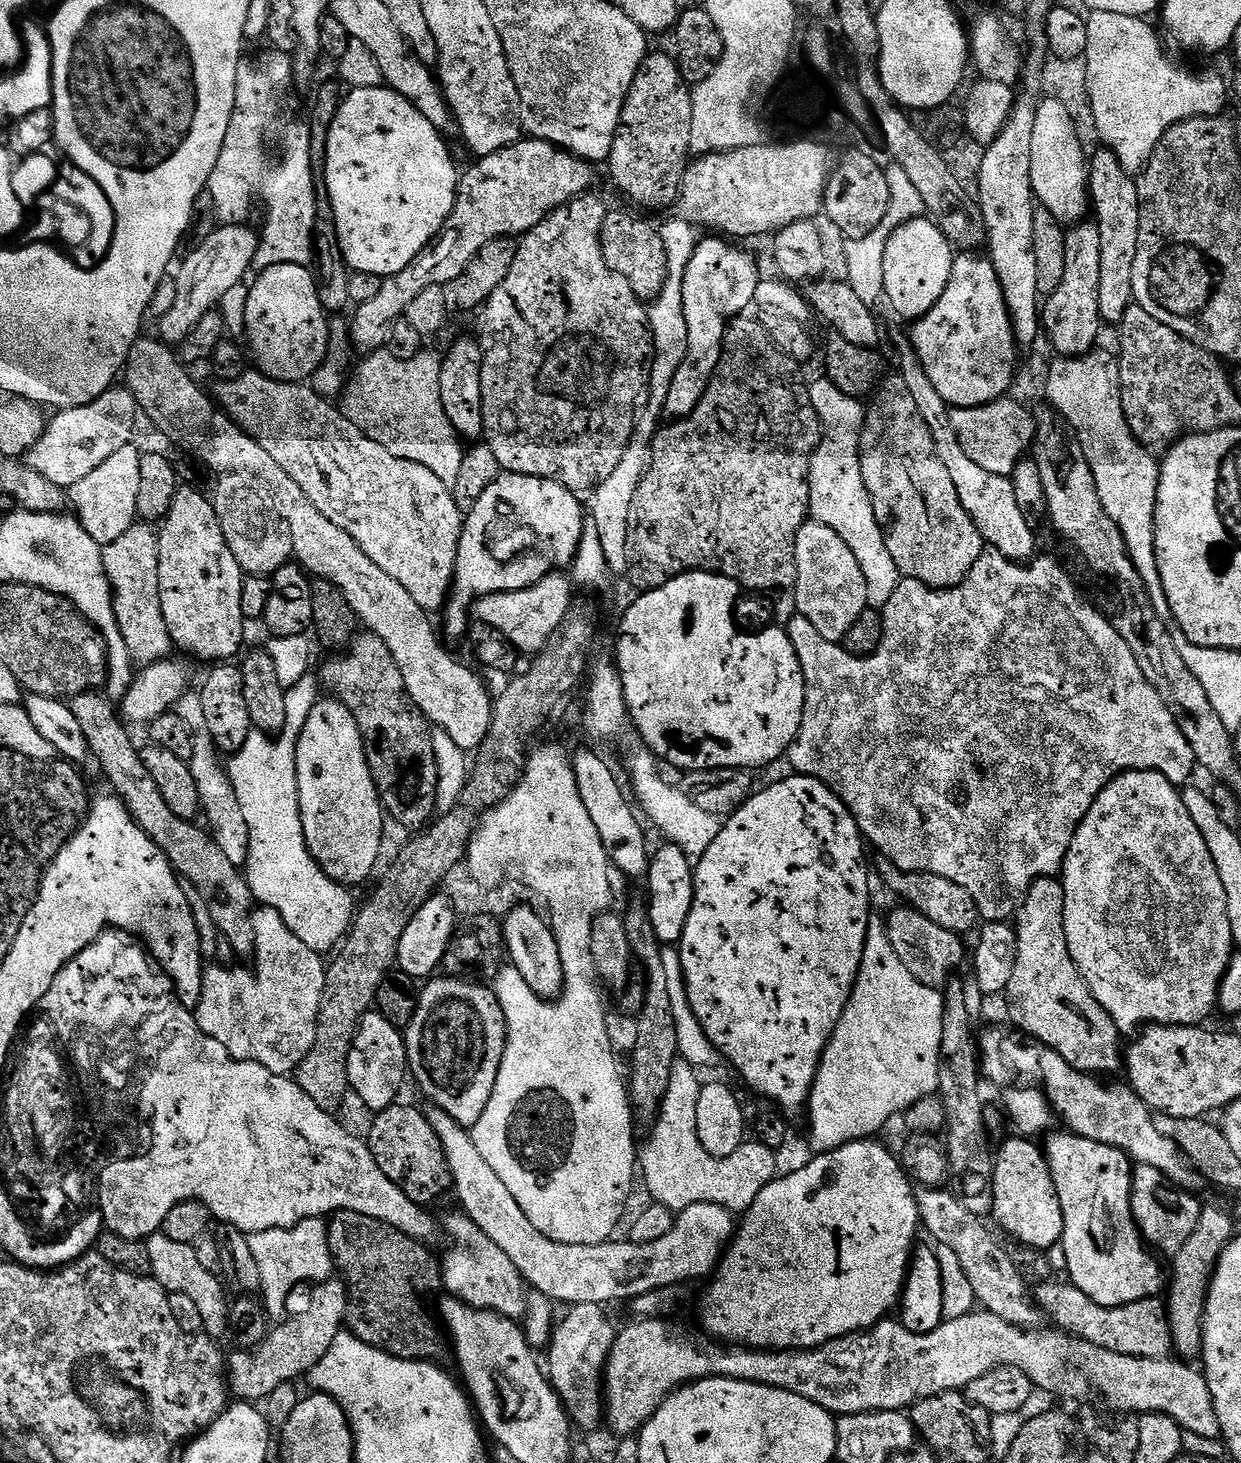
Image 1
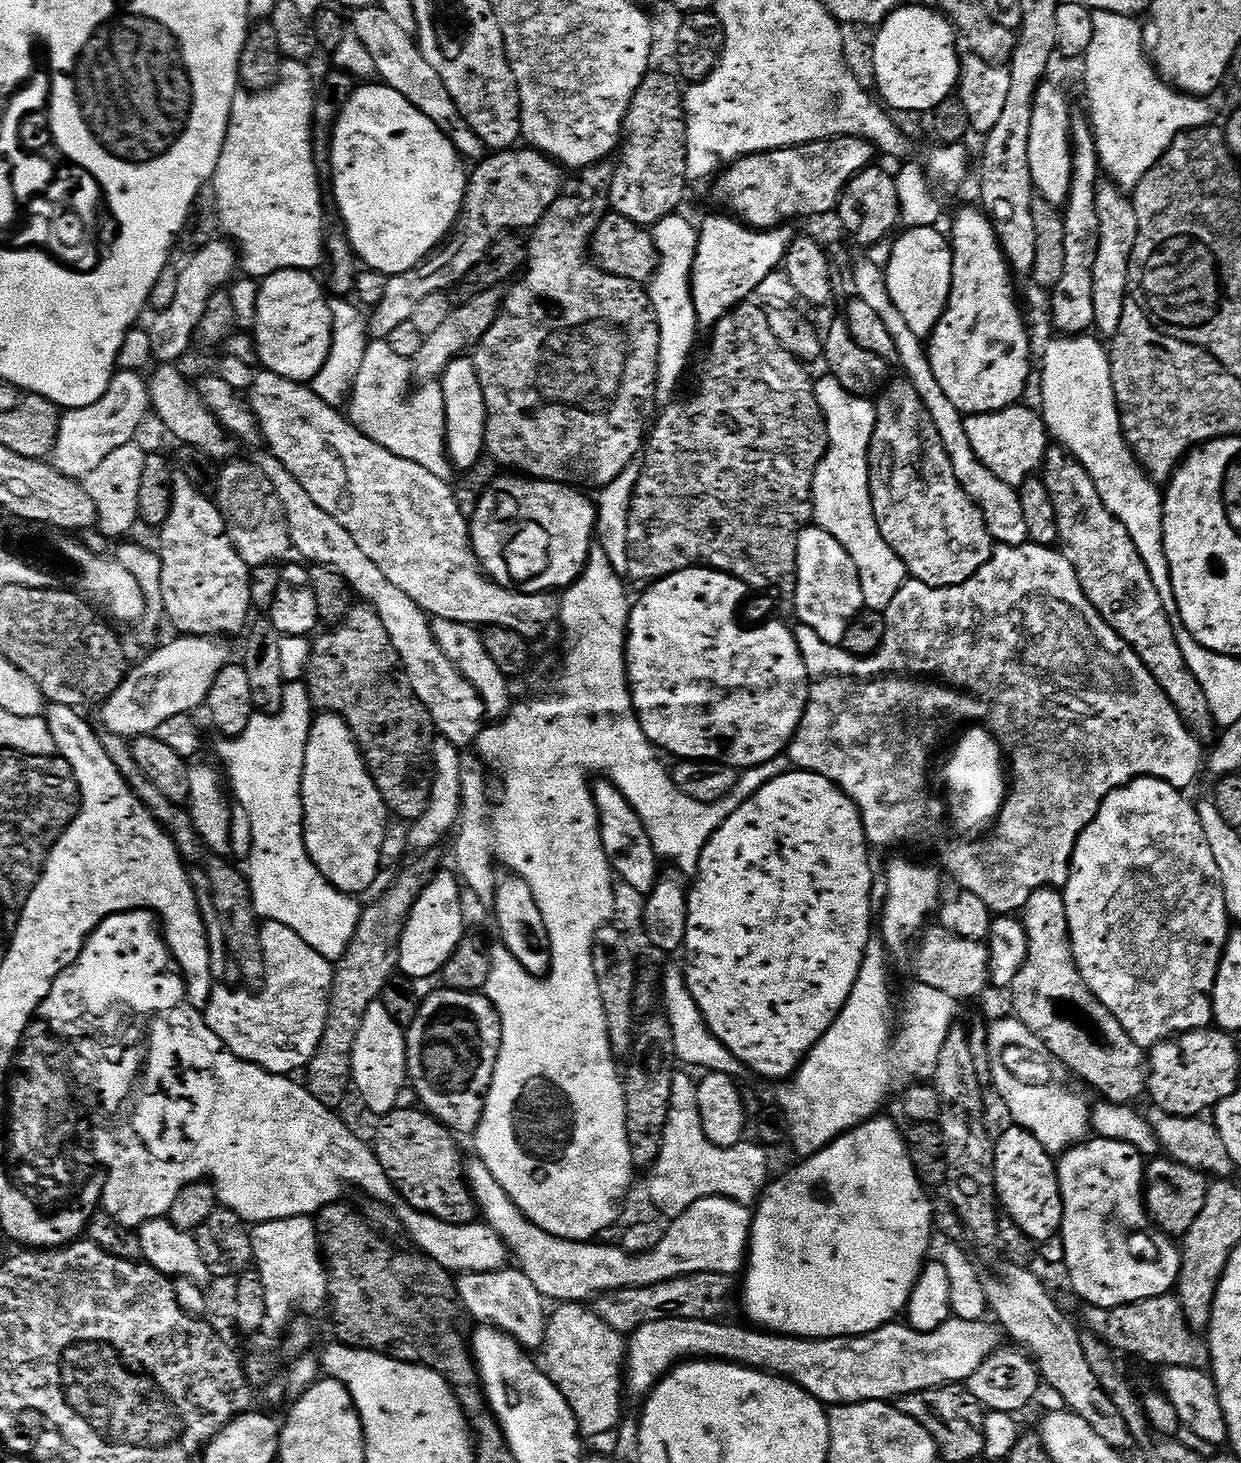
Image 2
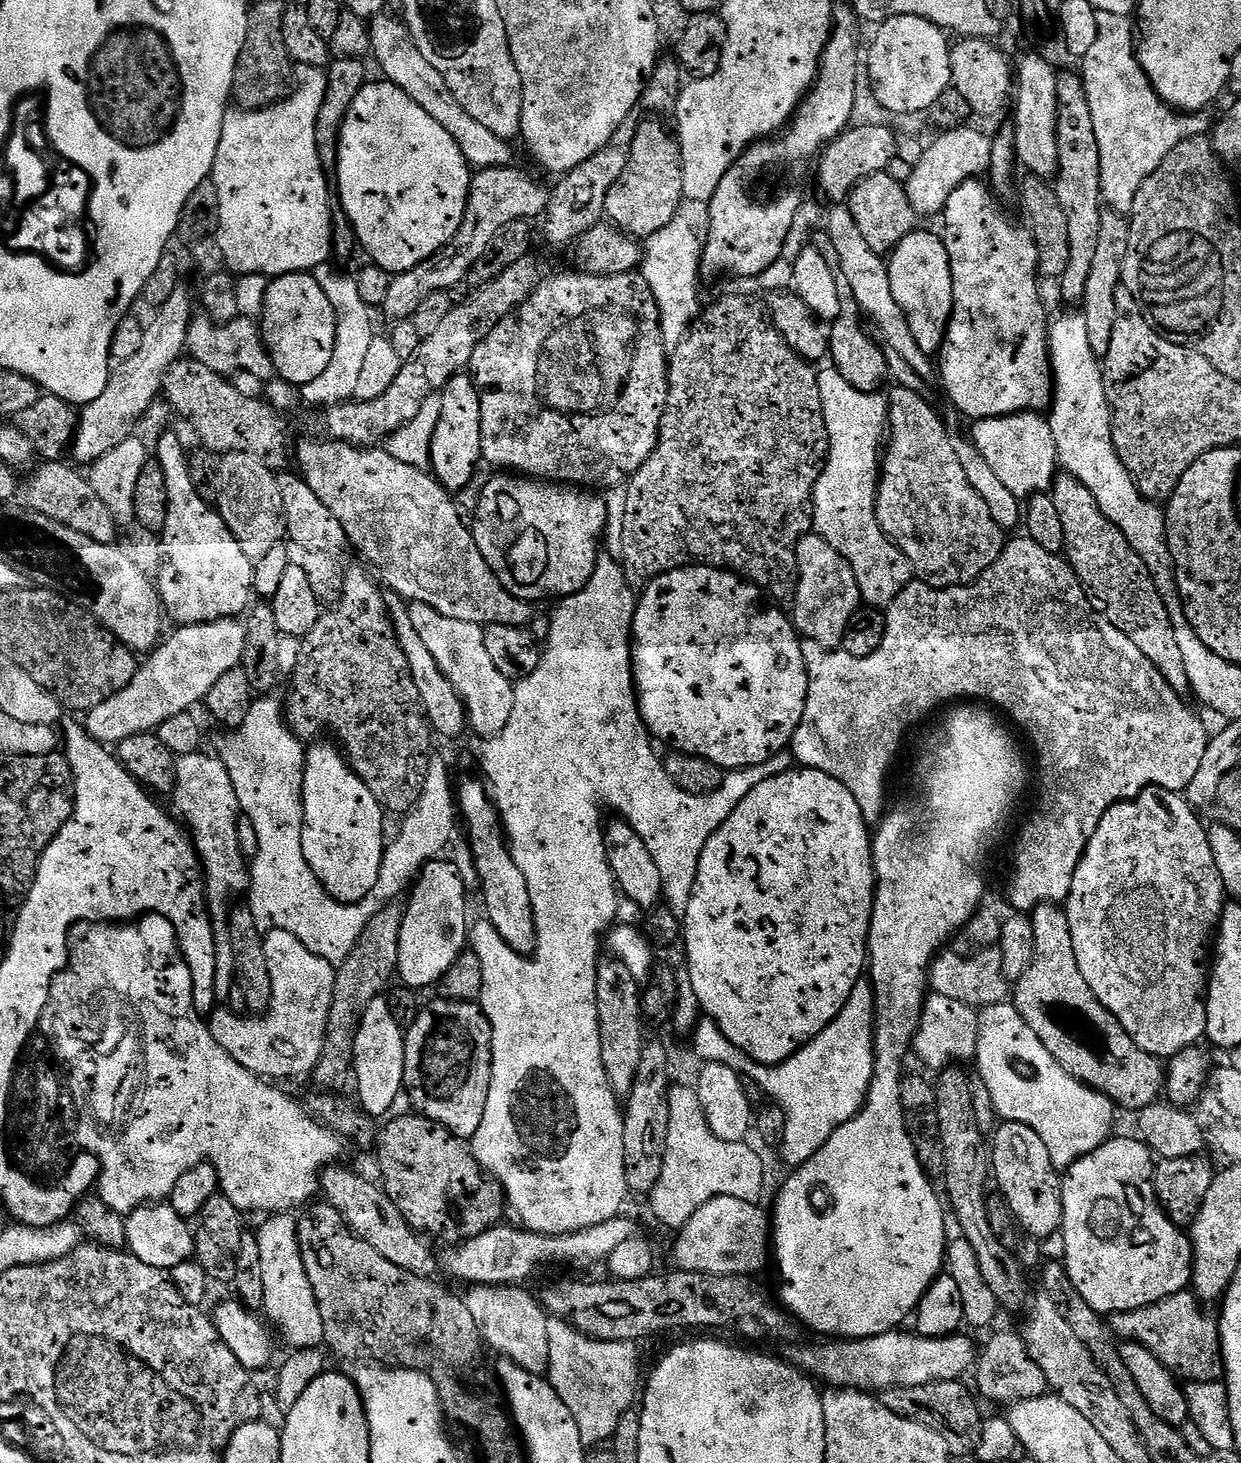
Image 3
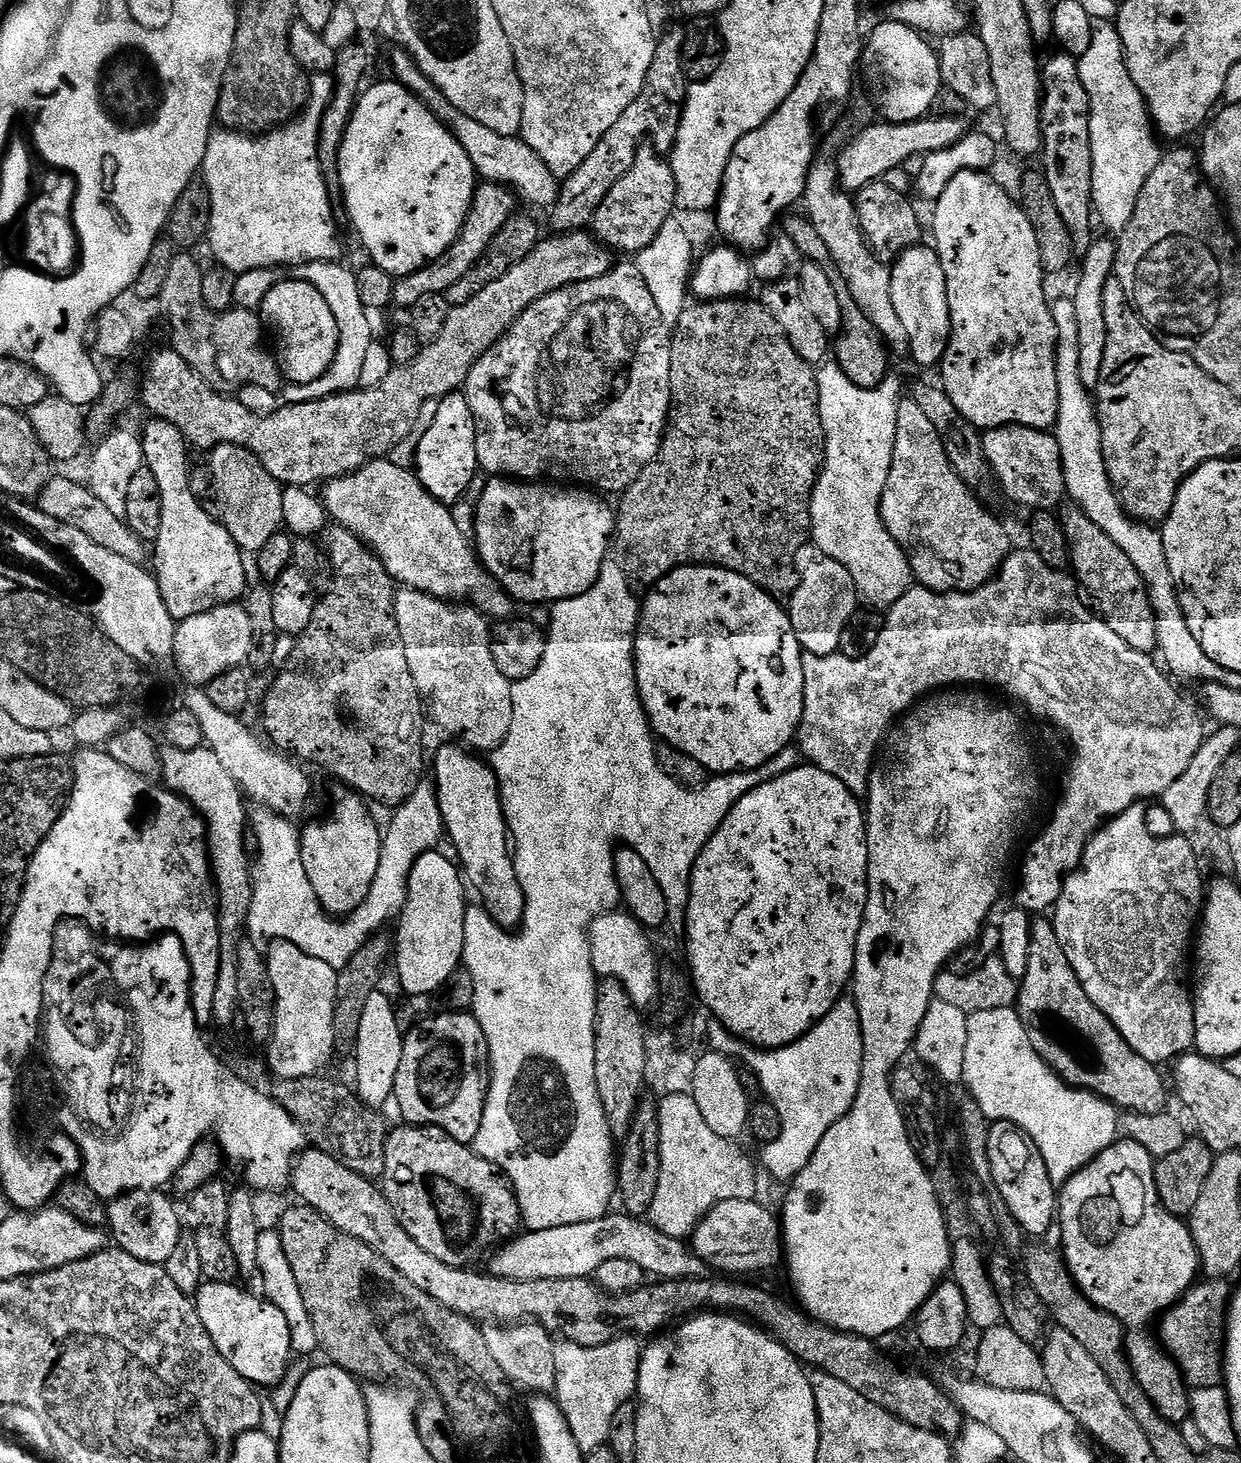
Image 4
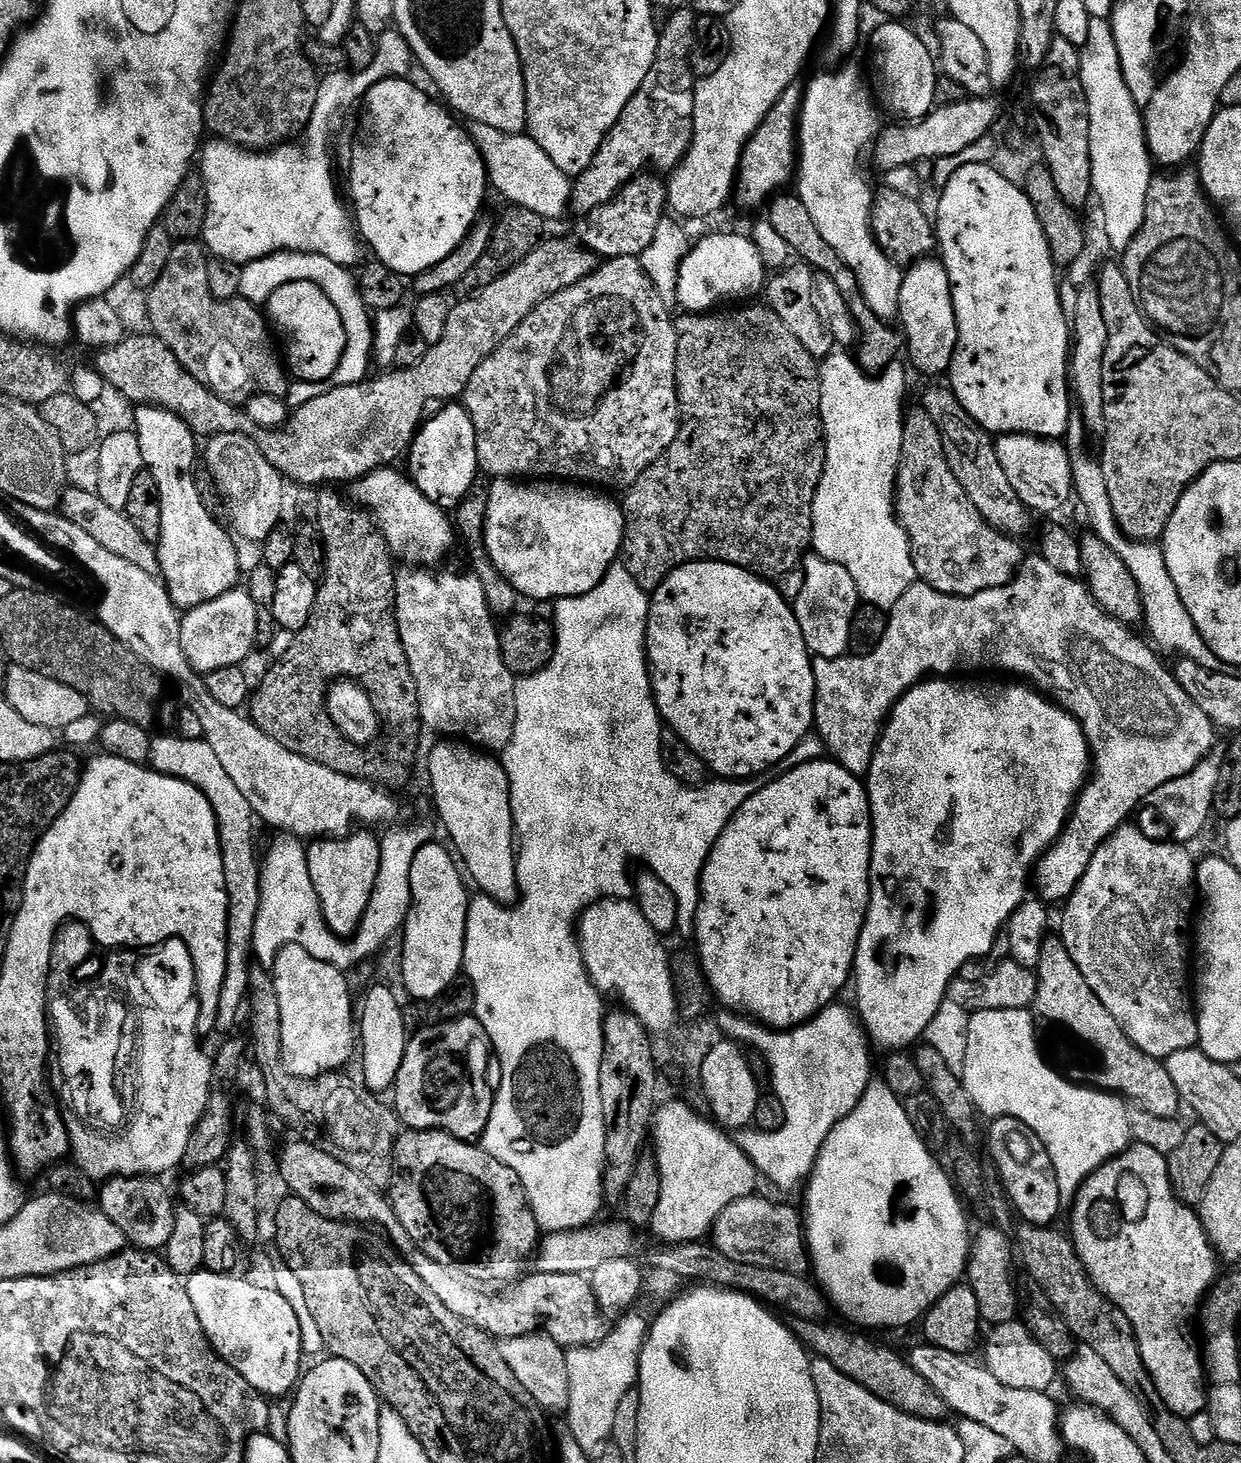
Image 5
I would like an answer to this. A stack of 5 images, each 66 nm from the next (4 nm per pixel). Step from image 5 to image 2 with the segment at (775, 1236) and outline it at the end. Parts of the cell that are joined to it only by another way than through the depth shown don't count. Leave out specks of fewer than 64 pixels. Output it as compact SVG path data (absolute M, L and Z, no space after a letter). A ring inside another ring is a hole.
M472 1158L464 1165L464 1175L468 1182L468 1188L476 1200L476 1206L483 1223L488 1224L502 1238L502 1242L508 1247L511 1259L515 1267L534 1282L538 1294L542 1294L545 1301L552 1302L588 1302L593 1298L599 1298L606 1292L617 1292L623 1288L641 1288L642 1286L654 1286L658 1282L670 1282L674 1278L682 1278L690 1274L726 1274L735 1277L745 1267L748 1254L748 1240L752 1236L753 1209L746 1204L739 1204L730 1198L715 1196L714 1198L702 1198L690 1206L680 1216L675 1217L665 1227L662 1242L654 1246L652 1252L625 1252L623 1247L611 1248L608 1244L596 1244L600 1242L585 1242L582 1240L563 1240L546 1230L542 1230L537 1224L531 1224L522 1214L522 1210L502 1186L498 1186L498 1178L490 1174L486 1162L478 1158Z

